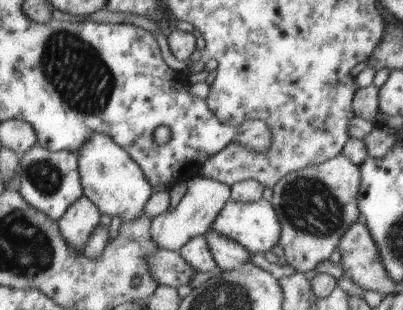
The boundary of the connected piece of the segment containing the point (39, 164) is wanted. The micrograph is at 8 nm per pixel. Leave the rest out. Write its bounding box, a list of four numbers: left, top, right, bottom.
[18,145,83,220]

